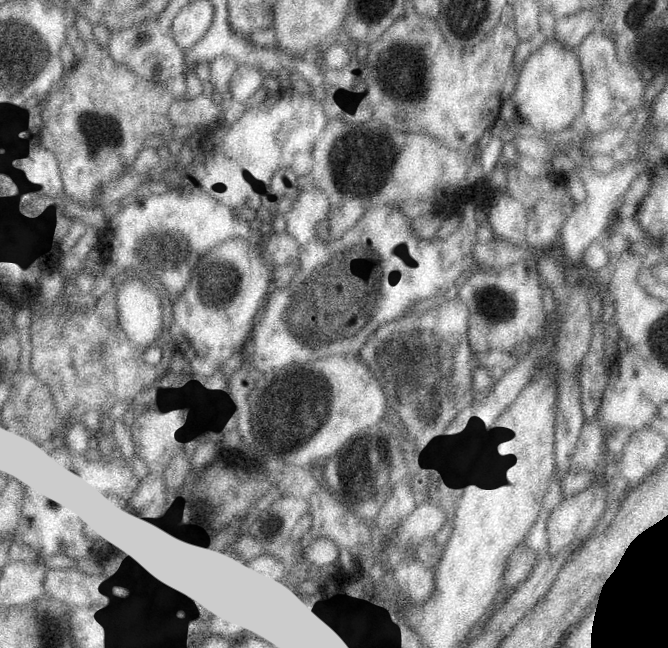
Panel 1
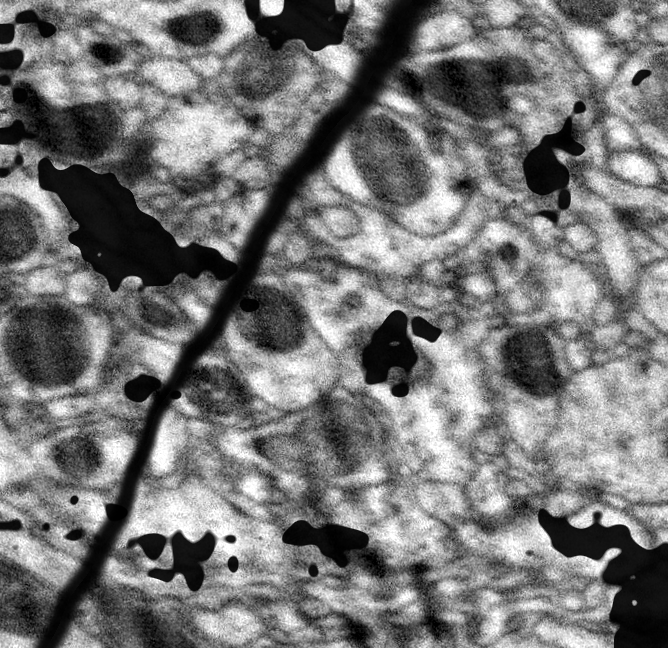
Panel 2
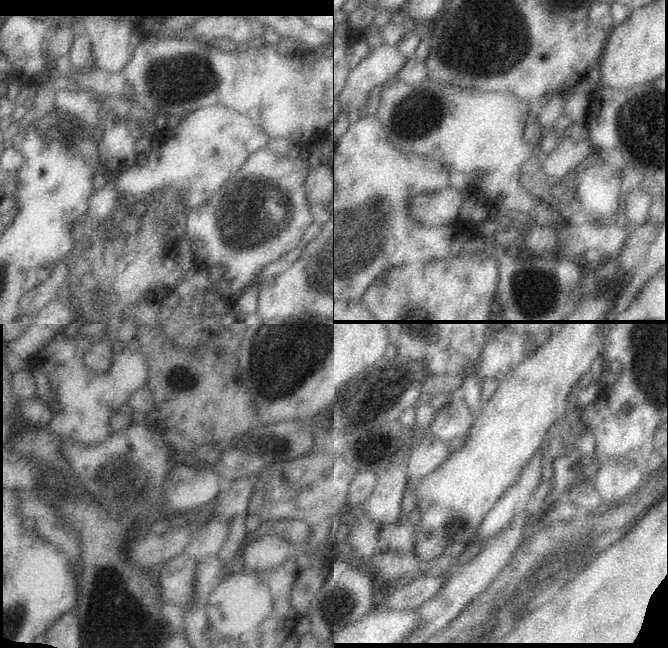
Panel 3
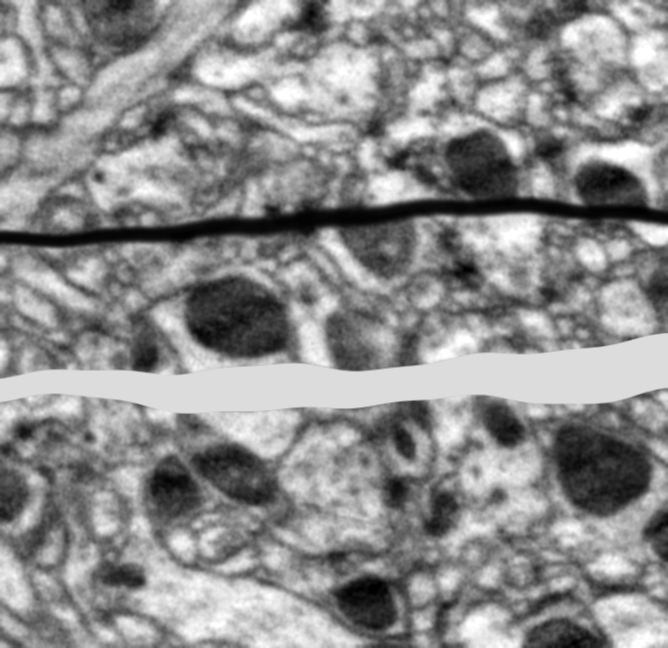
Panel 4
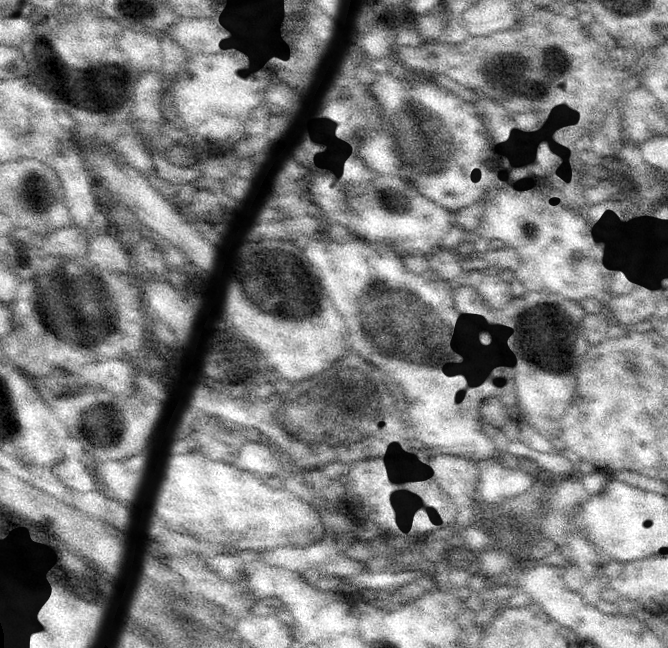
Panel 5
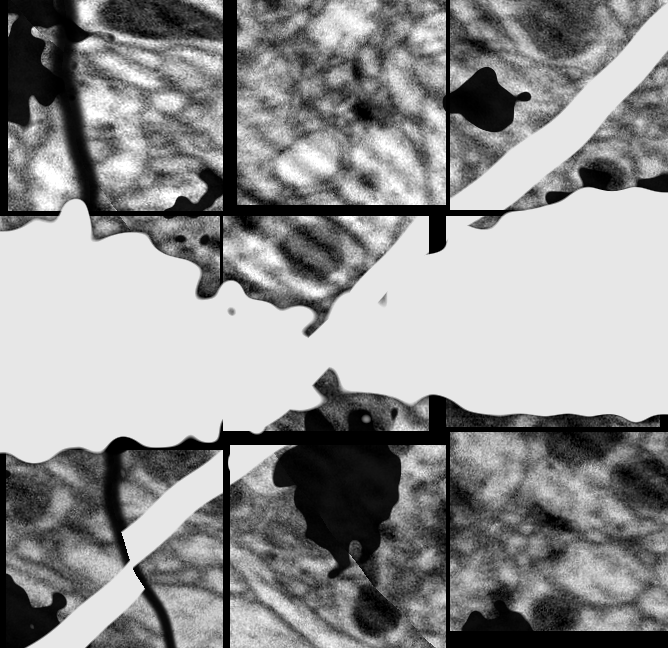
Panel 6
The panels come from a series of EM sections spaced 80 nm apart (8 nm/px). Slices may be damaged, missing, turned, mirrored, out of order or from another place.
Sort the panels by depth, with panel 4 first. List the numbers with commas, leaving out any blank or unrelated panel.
4, 3, 6, 1, 5, 2

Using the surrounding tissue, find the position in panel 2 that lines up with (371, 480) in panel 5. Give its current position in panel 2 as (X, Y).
(364, 511)

